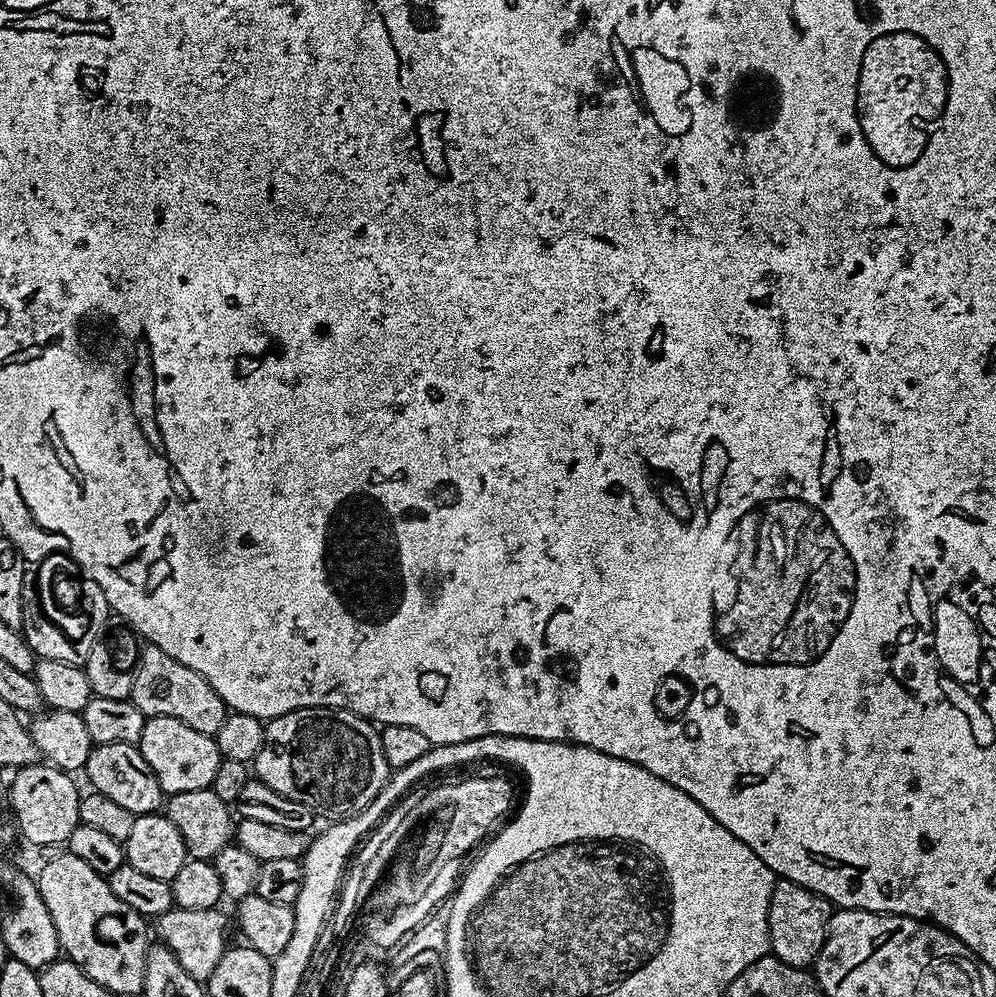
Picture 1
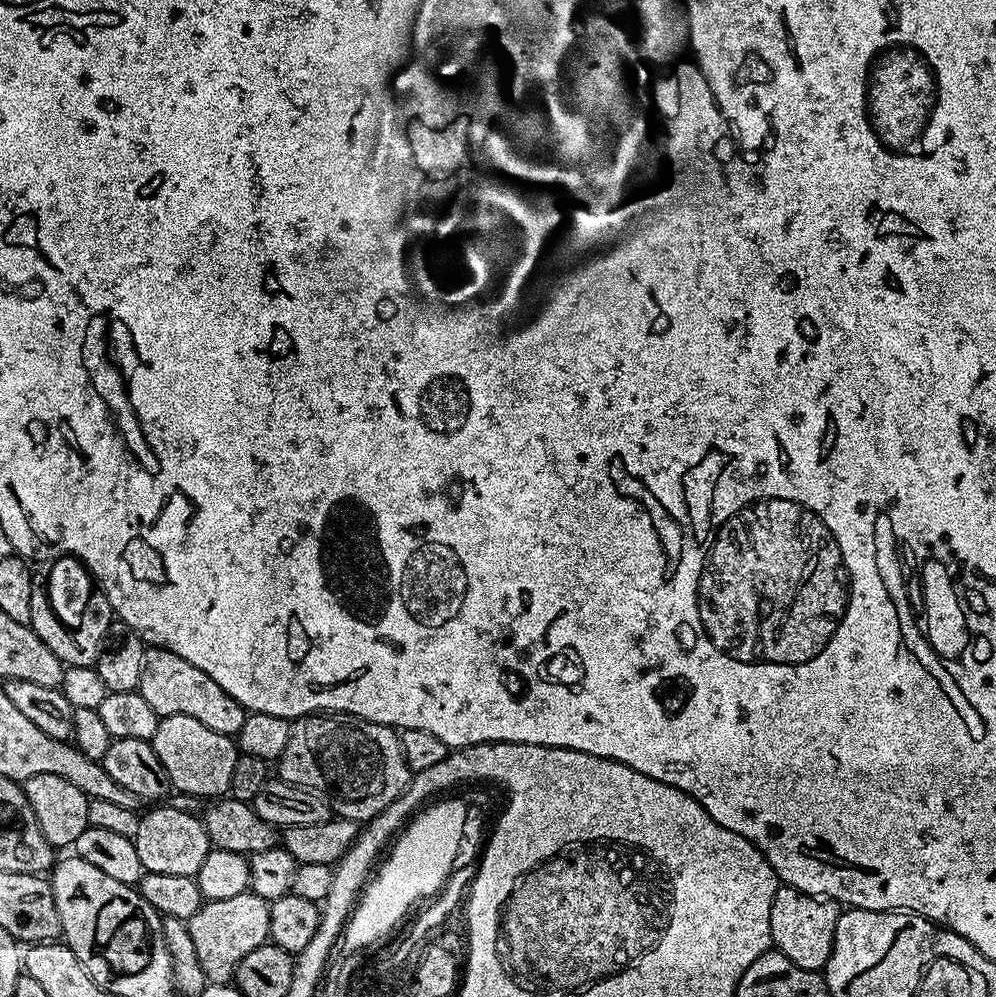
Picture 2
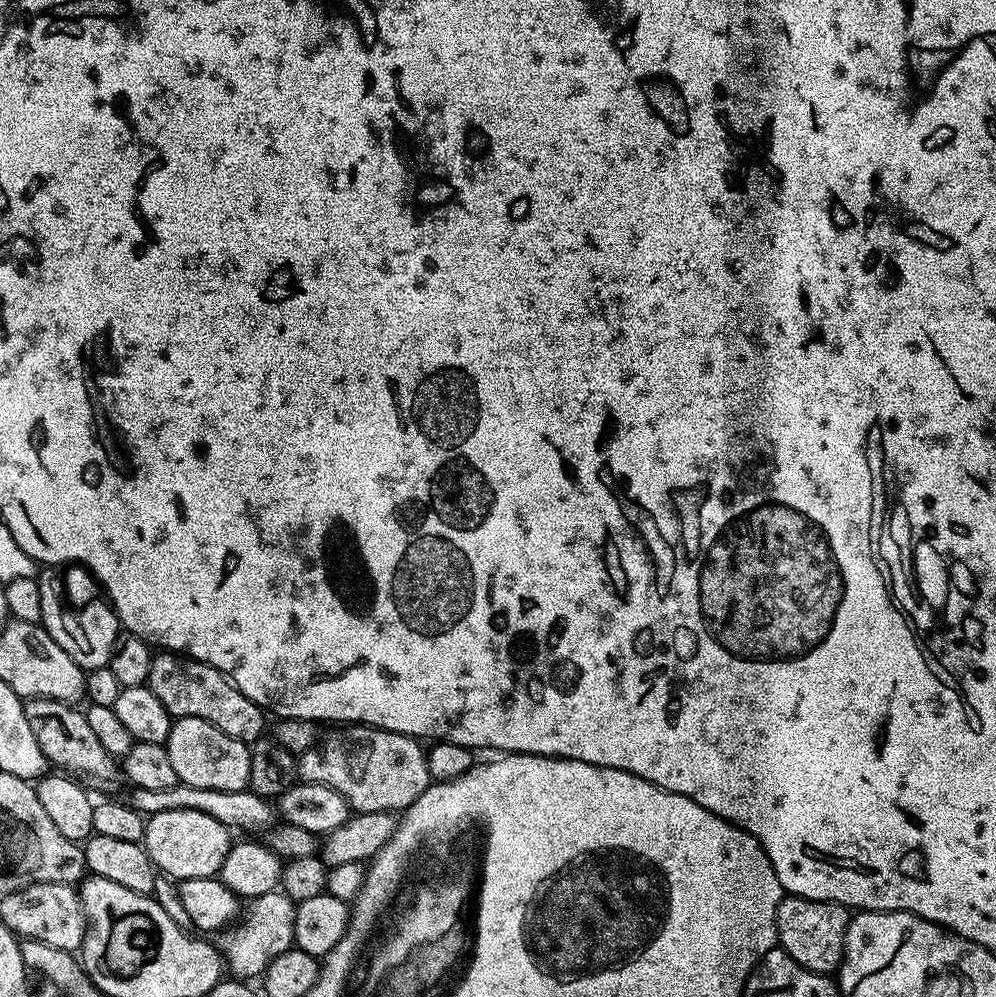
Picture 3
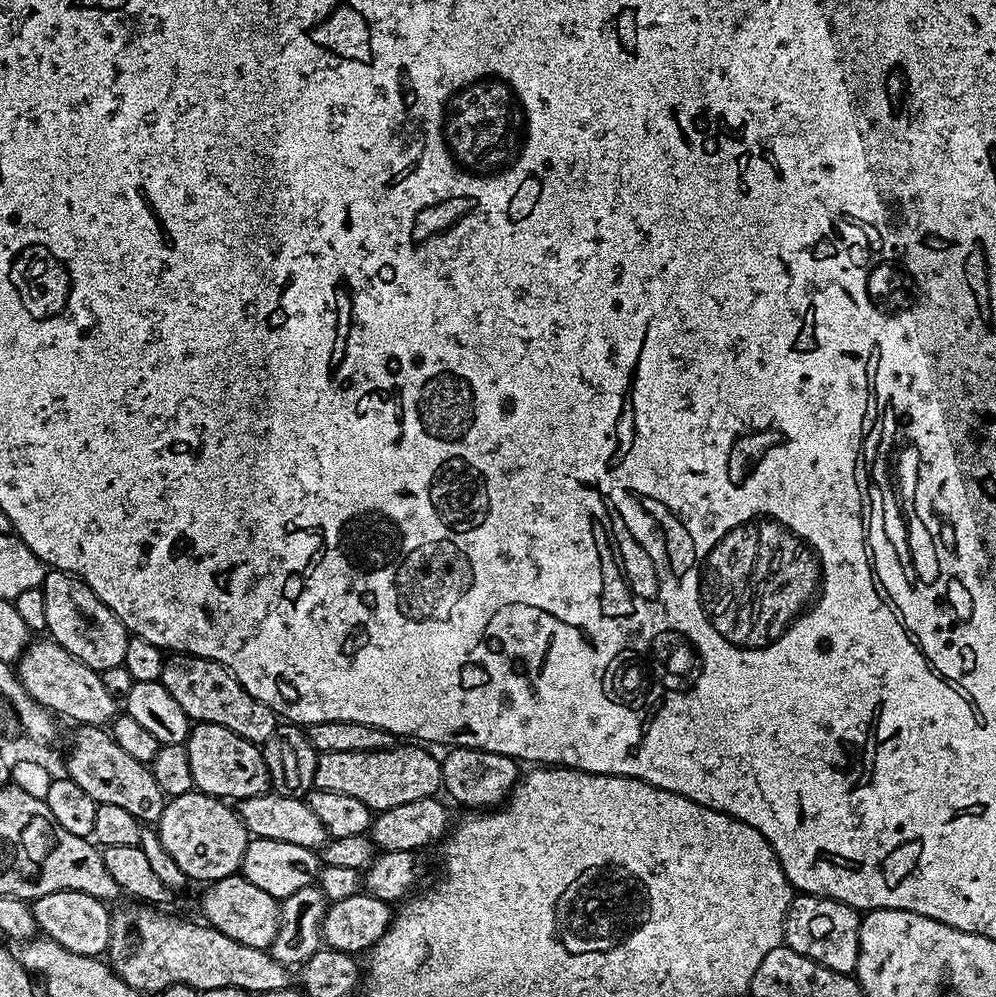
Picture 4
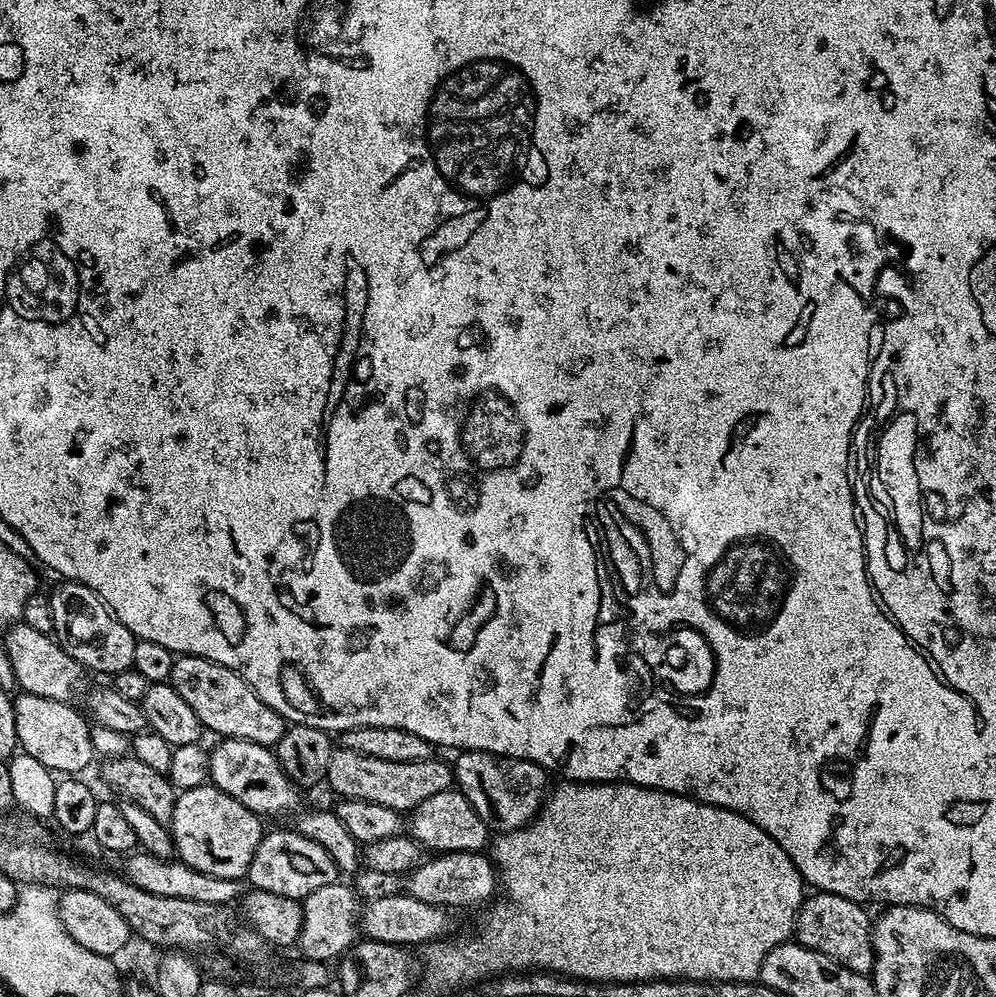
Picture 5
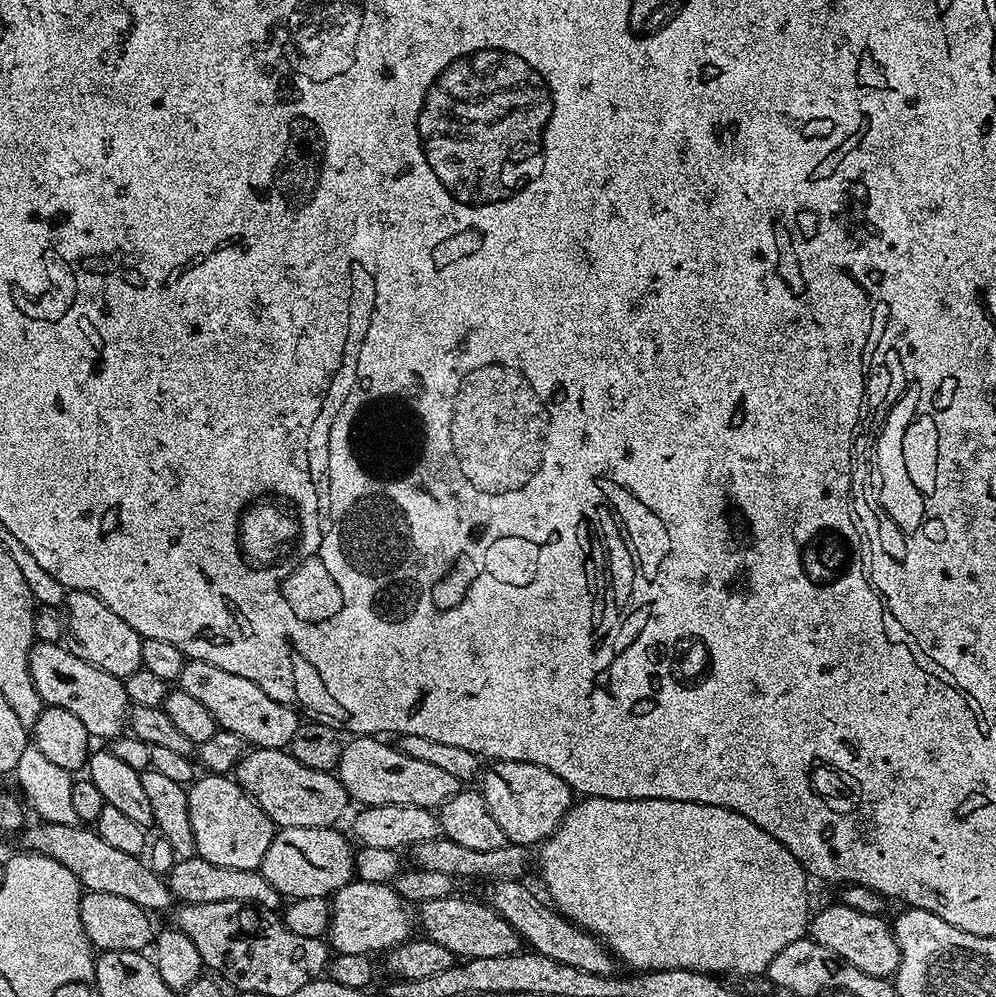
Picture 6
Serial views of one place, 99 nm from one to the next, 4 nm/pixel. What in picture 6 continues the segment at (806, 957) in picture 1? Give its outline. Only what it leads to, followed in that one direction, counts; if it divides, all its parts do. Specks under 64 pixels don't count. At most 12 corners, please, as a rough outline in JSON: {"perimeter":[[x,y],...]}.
{"perimeter":[[849,885],[810,920],[811,939],[865,974],[895,977],[884,898]]}

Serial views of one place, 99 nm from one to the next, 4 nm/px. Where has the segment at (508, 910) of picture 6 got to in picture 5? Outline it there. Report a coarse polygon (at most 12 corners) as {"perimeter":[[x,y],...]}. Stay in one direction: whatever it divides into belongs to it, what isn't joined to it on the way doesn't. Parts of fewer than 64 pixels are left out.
{"perimeter":[[446,852],[406,876],[407,895],[449,910],[487,905],[484,852]]}

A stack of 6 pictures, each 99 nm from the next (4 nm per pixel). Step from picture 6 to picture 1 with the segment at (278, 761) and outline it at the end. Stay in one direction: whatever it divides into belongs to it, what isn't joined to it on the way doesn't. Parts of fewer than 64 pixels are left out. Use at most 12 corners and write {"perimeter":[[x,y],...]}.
{"perimeter":[[147,717],[138,747],[165,794],[210,788],[213,737]]}

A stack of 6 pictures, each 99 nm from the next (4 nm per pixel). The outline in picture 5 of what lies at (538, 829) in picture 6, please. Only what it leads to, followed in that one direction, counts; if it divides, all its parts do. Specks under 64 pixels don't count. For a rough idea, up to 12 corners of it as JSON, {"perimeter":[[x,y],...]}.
{"perimeter":[[464,750],[455,787],[497,833],[525,828],[550,791],[529,760]]}

